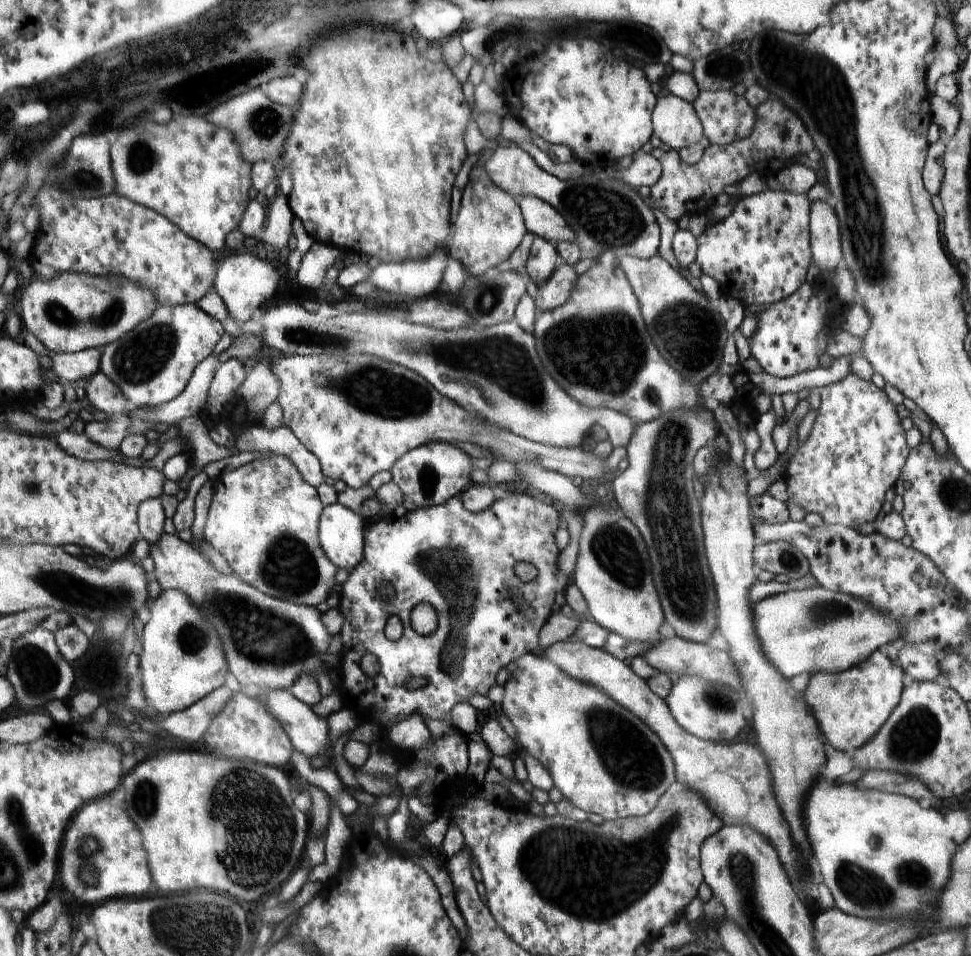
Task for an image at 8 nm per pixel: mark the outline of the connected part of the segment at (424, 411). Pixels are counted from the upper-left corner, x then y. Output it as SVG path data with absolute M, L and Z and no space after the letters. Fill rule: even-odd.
M358 352L342 356L285 355L274 362L272 372L280 380L280 394L276 401L282 408L283 425L292 430L302 446L306 446L318 458L325 476L335 481L342 480L350 488L362 488L376 472L390 470L410 449L417 449L428 442L472 442L488 448L499 460L538 462L542 468L560 472L571 479L580 476L583 480L596 480L606 472L604 459L592 454L590 447L556 448L516 436L486 419L478 418L473 412L467 412L413 370L374 355Z

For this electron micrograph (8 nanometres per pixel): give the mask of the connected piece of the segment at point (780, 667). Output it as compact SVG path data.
M814 586L778 593L754 602L754 606L758 640L762 644L764 656L787 679L806 672L844 672L866 661L882 644L894 643L900 638L898 624L892 618L884 617L878 608L850 594L826 590L825 587Z

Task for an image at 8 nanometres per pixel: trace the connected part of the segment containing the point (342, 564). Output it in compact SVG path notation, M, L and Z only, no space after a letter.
M338 501L326 506L321 518L322 550L325 550L326 556L334 566L349 573L352 572L352 568L357 568L365 554L365 537L364 518L360 514L338 504Z

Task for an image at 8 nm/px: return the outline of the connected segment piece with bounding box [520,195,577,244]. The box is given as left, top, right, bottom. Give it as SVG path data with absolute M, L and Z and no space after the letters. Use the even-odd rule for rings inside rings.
M522 196L520 198L521 212L525 215L526 228L532 234L544 238L554 244L554 240L576 242L577 234L560 212L554 210L550 203L538 196Z

